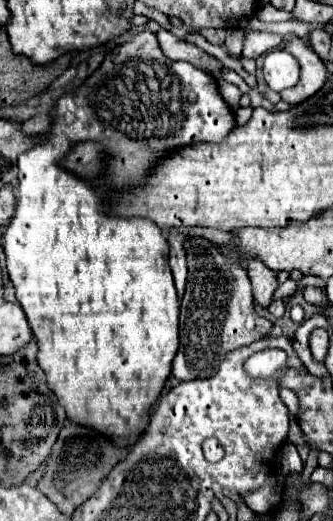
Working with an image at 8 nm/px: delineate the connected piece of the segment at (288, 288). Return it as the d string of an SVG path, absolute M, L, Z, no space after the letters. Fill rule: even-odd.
M288 278L284 283L279 285L279 288L277 288L273 295L273 300L293 294L296 291L296 285L297 282L295 280Z

